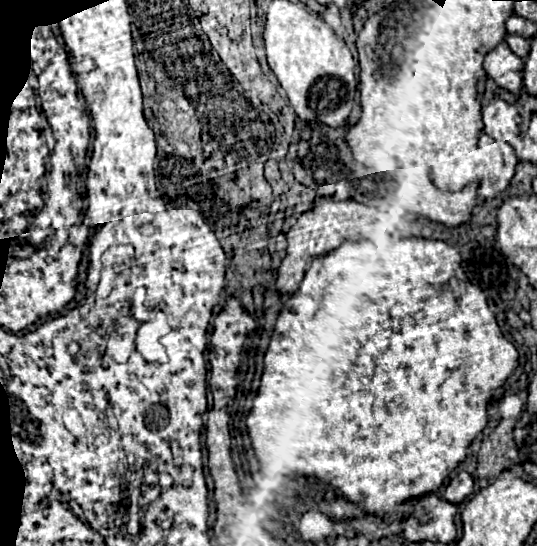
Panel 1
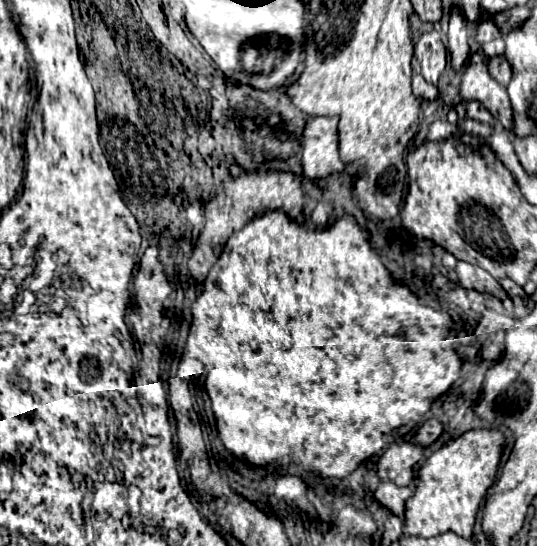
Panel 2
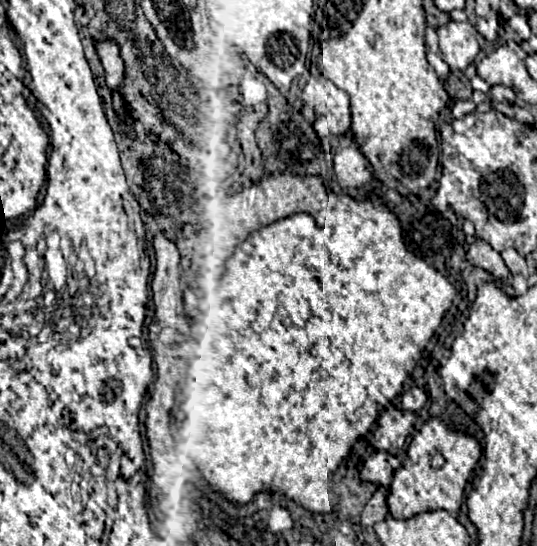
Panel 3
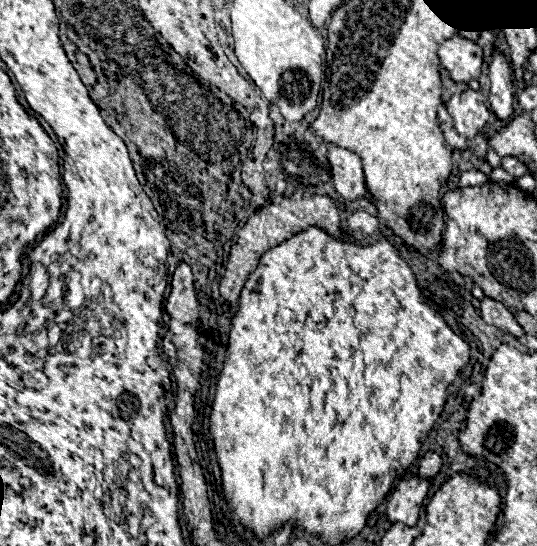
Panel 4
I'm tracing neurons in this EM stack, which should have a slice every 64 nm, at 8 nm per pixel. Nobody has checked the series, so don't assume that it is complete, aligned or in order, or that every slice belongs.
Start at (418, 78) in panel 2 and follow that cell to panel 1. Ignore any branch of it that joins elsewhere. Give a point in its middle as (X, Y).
(528, 151)

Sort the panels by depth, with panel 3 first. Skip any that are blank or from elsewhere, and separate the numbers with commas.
3, 4, 2, 1

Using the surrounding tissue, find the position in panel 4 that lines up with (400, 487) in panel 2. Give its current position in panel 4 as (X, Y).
(408, 533)

